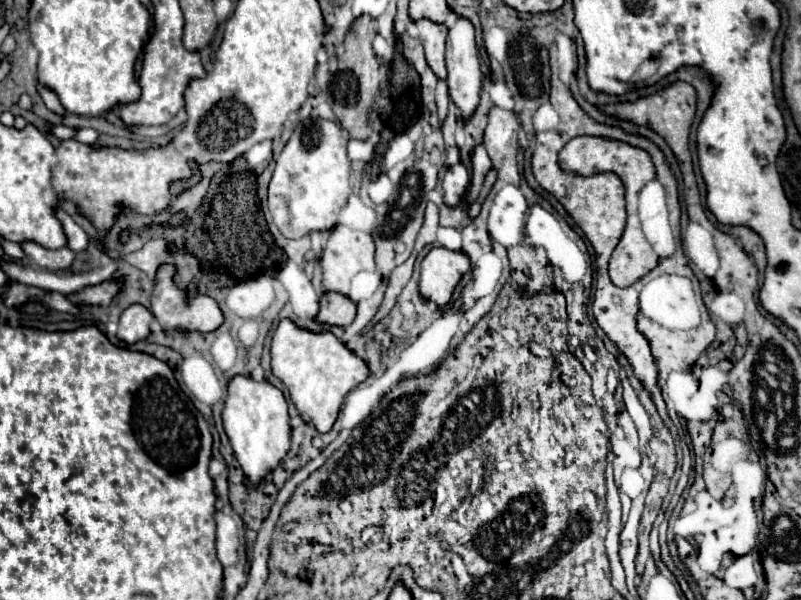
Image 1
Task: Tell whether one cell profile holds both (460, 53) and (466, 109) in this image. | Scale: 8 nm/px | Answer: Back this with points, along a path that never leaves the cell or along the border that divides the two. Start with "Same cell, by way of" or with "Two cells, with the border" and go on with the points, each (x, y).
Same cell, by way of (468, 102)

